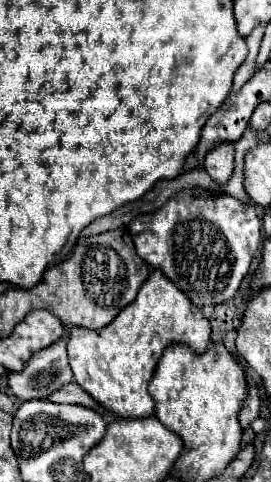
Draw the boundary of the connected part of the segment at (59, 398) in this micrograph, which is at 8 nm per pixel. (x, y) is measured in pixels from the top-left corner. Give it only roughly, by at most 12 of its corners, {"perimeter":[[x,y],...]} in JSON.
{"perimeter":[[77,382],[49,394],[51,402],[89,406],[103,414],[103,408],[77,386]]}

